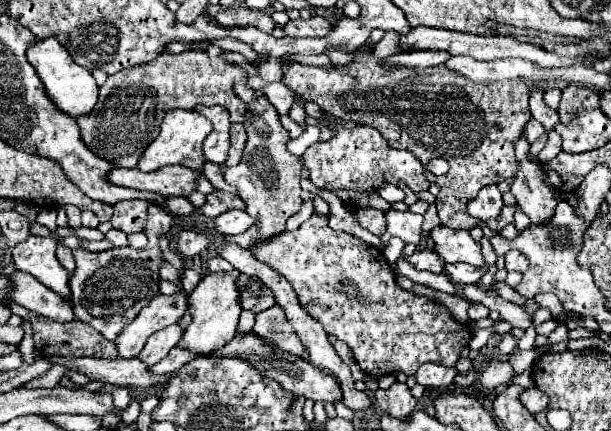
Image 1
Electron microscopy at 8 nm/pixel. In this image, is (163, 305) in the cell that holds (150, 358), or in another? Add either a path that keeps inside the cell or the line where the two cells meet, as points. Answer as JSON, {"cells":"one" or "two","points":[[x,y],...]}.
{"cells":"two","points":[[138,357],[150,336],[153,336],[158,330],[166,329],[166,326],[179,323]]}

